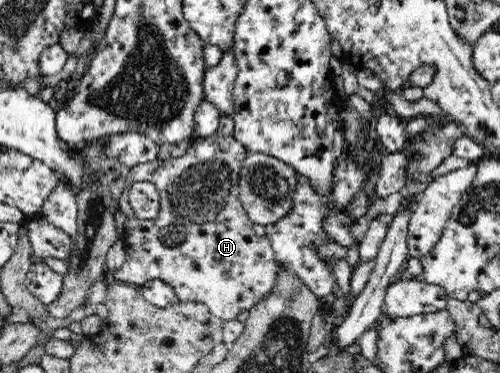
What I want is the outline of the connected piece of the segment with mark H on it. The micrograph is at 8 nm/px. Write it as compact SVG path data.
M213 134L210 137L195 137L187 152L183 156L170 157L167 160L152 160L151 162L145 162L140 165L135 165L130 168L128 172L128 185L134 182L149 181L155 184L159 191L160 210L156 218L152 220L139 220L134 217L129 219L129 232L125 232L125 238L123 238L126 259L125 263L119 270L114 272L108 272L107 278L112 281L133 284L134 286L141 286L146 284L149 280L160 279L161 281L169 284L178 296L181 302L197 301L207 305L207 308L217 318L222 318L224 321L233 320L237 316L239 310L249 310L252 306L255 306L265 295L268 295L273 286L277 284L277 274L279 274L279 265L276 261L275 252L272 250L272 245L266 236L257 236L253 231L254 223L248 218L244 207L240 203L238 178L242 162L247 154L247 149L237 142L237 139L233 136L219 136Z

